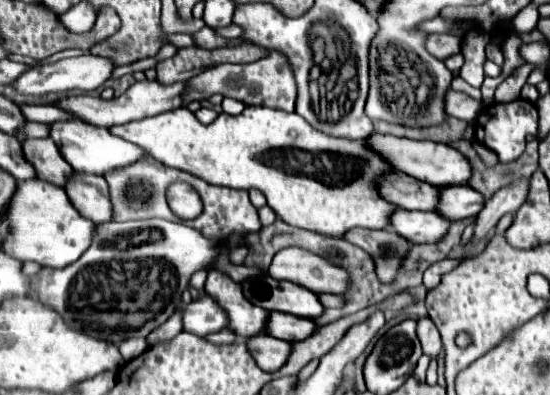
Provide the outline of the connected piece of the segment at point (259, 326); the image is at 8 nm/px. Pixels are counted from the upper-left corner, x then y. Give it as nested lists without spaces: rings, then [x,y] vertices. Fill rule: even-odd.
[[[209,271],[205,293],[209,297],[215,297],[215,301],[223,305],[223,311],[231,321],[227,329],[231,329],[237,337],[253,337],[265,331],[269,313],[265,309],[259,309],[257,305],[251,305],[243,295],[241,285],[231,281],[227,275],[219,271]]]

